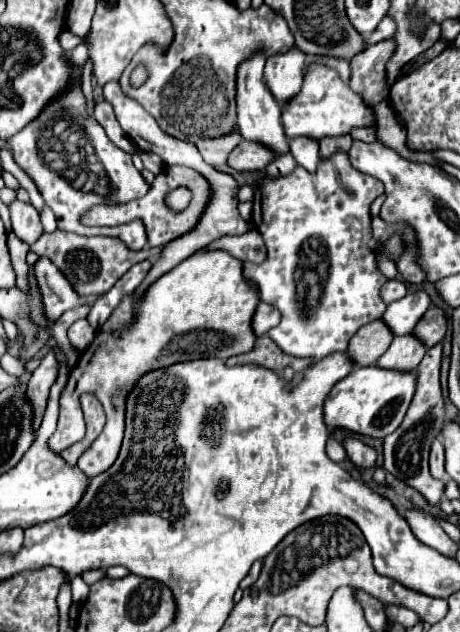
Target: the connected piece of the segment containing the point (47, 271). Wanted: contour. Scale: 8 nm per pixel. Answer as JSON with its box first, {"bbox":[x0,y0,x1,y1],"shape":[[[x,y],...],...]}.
{"bbox":[35,257,97,321],"shape":[[[41,257],[35,265],[35,275],[43,293],[45,313],[49,321],[55,321],[61,317],[63,311],[79,307],[79,305],[91,305],[97,297],[79,297],[73,291],[73,285],[65,279],[65,275],[55,267],[55,263],[47,257]]]}

